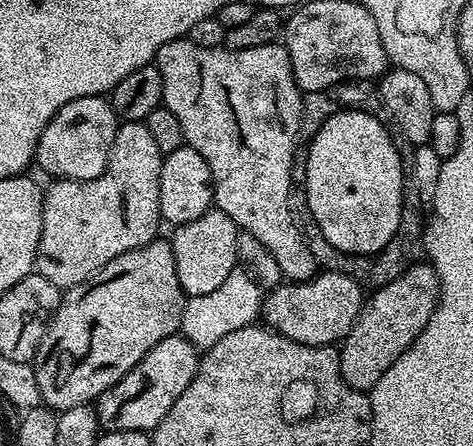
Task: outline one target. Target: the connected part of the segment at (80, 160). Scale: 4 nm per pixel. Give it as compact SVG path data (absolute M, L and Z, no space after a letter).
M105 96L72 99L67 105L60 107L60 111L56 111L56 115L52 115L52 119L44 127L34 152L34 161L50 179L96 179L106 169L119 124L120 119L114 114L114 108Z

